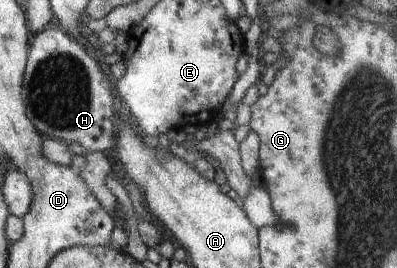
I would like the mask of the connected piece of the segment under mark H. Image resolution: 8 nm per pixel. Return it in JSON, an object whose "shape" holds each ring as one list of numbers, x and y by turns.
{"shape":[[46,29,29,44,21,87,25,114,43,137,78,143,87,151,107,151,114,145,114,101,110,82,97,61,62,29]]}

